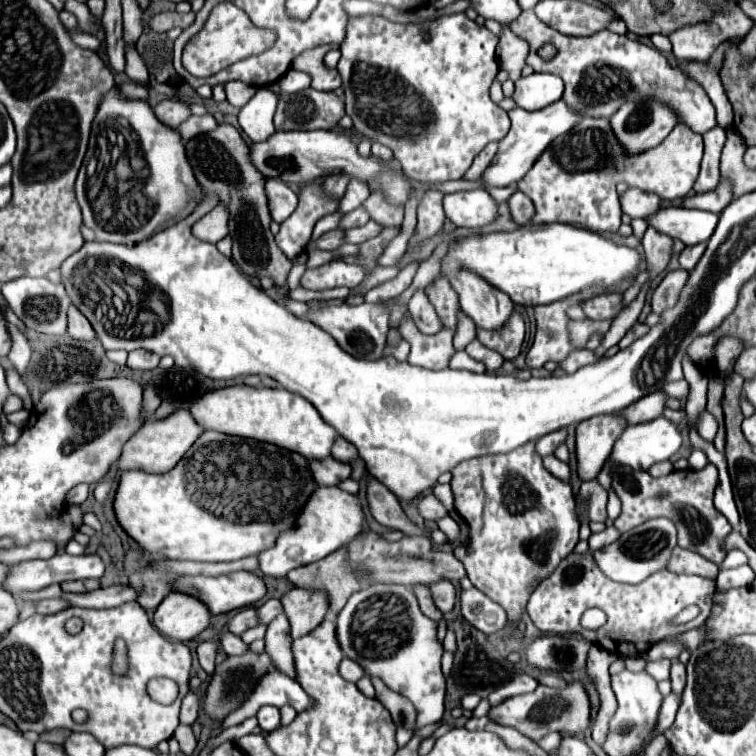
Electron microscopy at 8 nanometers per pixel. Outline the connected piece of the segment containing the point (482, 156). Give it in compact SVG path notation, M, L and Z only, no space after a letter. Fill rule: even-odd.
M491 142L489 146L485 146L485 148L483 148L483 152L479 152L479 154L475 156L475 160L473 160L471 168L465 172L465 176L463 176L463 178L465 178L465 180L479 180L479 178L483 176L485 168L491 164L491 160L493 160L495 152L497 152L497 144L495 144L495 142Z

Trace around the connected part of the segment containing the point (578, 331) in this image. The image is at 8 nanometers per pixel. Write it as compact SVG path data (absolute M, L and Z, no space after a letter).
M587 320L587 322L571 322L571 338L573 338L573 344L577 348L585 348L587 340L591 338L591 334L605 334L609 330L611 322L593 322L593 320Z

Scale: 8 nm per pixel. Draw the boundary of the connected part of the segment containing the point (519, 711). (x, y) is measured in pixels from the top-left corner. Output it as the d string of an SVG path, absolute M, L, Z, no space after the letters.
M573 680L565 688L549 688L549 686L537 686L531 694L521 694L507 698L505 702L493 706L487 714L493 722L501 726L511 726L519 730L523 736L531 740L541 740L549 732L567 732L567 734L581 734L587 730L591 720L591 702L587 696L585 686L579 680Z

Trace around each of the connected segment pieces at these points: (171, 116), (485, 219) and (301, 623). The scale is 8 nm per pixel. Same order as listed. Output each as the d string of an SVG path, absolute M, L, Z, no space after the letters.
M165 100L155 106L155 114L163 124L177 128L179 124L183 124L191 116L191 110L187 104L179 102L179 100Z
M483 188L447 194L443 198L443 210L455 226L467 228L489 224L497 216L497 204Z
M289 588L281 596L283 612L289 616L291 622L291 636L299 638L311 628L319 626L329 610L329 598L321 590L309 590L309 588Z

